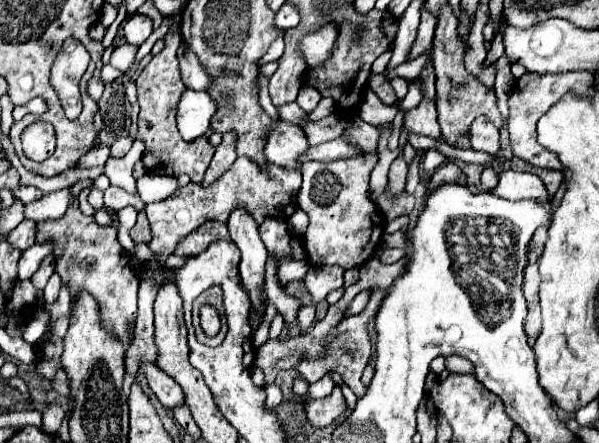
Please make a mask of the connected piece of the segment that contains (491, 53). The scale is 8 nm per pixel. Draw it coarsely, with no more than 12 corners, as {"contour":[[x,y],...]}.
{"contour":[[500,26],[500,34],[494,36],[492,48],[484,60],[484,66],[494,62],[504,54],[502,50],[502,30]]}

